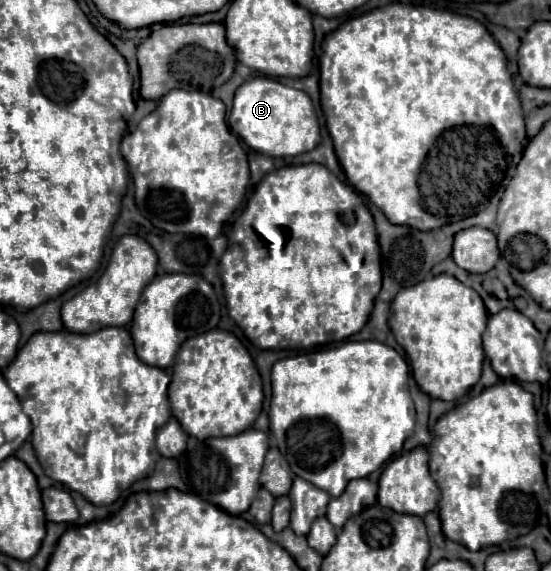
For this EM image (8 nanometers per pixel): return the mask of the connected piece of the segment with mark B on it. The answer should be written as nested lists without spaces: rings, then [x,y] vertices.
[[[252,77],[236,89],[228,123],[232,133],[242,137],[248,147],[270,157],[300,155],[312,151],[320,143],[318,117],[310,97],[270,77]]]

